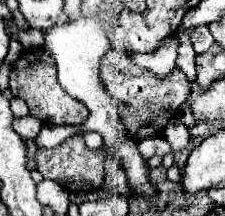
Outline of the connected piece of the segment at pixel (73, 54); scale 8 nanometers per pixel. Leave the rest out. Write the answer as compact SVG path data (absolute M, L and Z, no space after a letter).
M81 16L75 22L67 22L63 26L55 26L51 30L47 30L45 32L45 48L49 48L51 56L57 62L59 84L63 86L63 90L67 94L71 94L73 98L81 100L89 108L89 118L83 122L83 132L87 132L87 130L99 132L105 140L105 146L115 148L115 152L123 158L127 178L129 178L129 186L135 190L135 194L145 196L145 198L153 198L155 188L149 180L149 170L143 164L143 158L137 150L137 144L127 136L125 126L121 124L119 112L113 106L113 100L111 100L107 88L103 86L103 82L99 78L101 58L111 48L109 40L105 36L105 28L107 28L107 22L101 22L99 18L83 18Z

